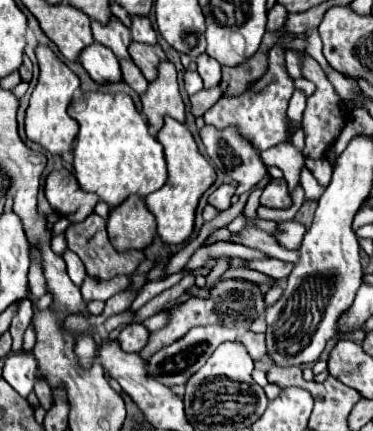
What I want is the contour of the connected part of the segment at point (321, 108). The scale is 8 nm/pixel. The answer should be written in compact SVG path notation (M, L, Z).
M306 54L303 55L302 75L316 85L314 95L308 97L304 119L302 119L302 129L306 133L306 145L304 145L304 151L302 153L308 159L322 159L322 155L326 155L326 151L334 145L334 141L338 139L338 135L346 127L348 117L344 113L344 103L342 103L340 95L334 91L332 83L328 81L324 69L316 63L316 60Z

